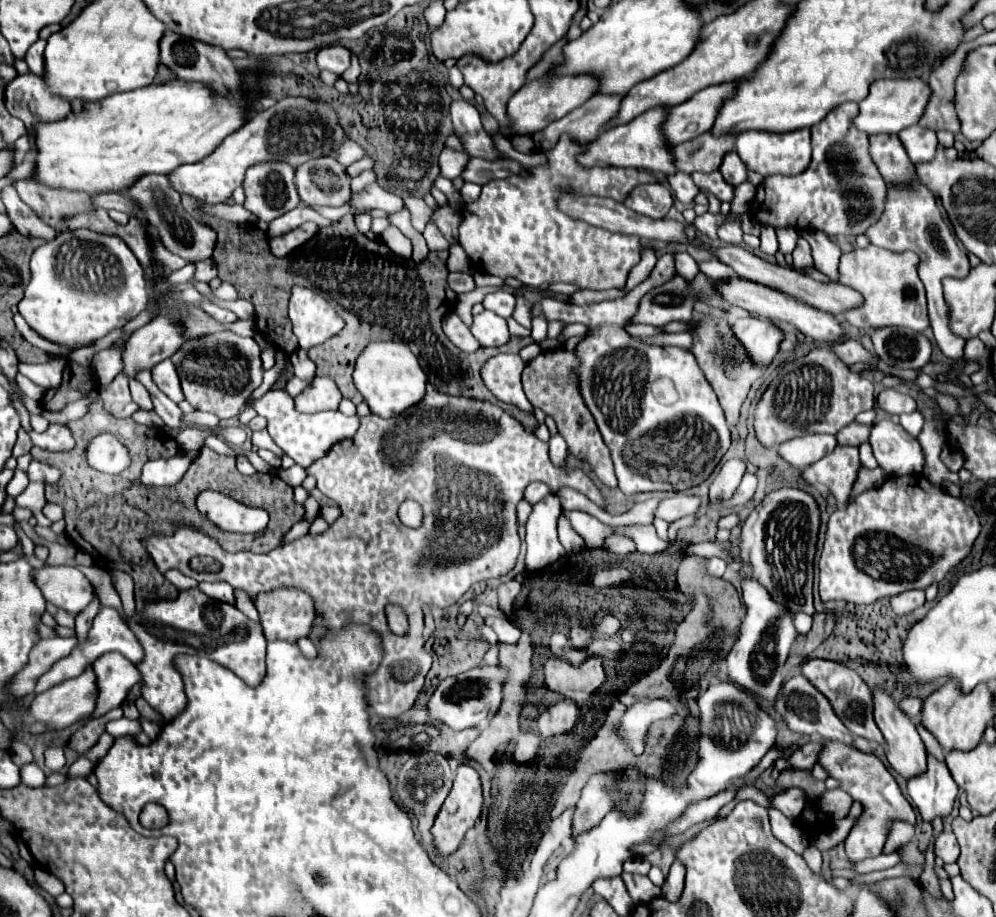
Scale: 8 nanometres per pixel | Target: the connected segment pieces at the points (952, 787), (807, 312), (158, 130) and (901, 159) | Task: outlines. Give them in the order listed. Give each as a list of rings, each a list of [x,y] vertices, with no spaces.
[[[929,751],[927,757],[927,771],[909,781],[909,795],[921,817],[931,821],[933,817],[947,817],[951,813],[957,785],[943,761],[937,761]]]
[[[727,277],[727,279],[721,279],[721,281],[715,281],[715,291],[721,295],[721,299],[725,299],[727,303],[731,305],[737,305],[737,307],[743,307],[747,309],[749,313],[755,313],[763,319],[771,319],[771,321],[785,321],[785,323],[791,323],[795,325],[805,337],[811,337],[819,343],[831,343],[831,341],[837,341],[841,335],[843,335],[843,329],[839,325],[839,321],[829,315],[829,313],[823,313],[819,309],[813,309],[797,299],[793,299],[791,295],[785,295],[777,289],[771,289],[767,285],[761,285],[761,283],[753,283],[753,281],[747,281],[747,279],[741,279],[741,277]]]
[[[263,65],[245,67],[243,75],[243,97],[241,101],[231,99],[215,91],[207,83],[199,81],[183,81],[183,79],[169,79],[163,83],[153,83],[135,91],[109,95],[101,101],[91,101],[85,105],[81,113],[69,113],[65,119],[55,123],[35,125],[35,147],[37,147],[37,169],[33,177],[49,187],[65,187],[65,189],[79,189],[87,195],[103,193],[103,191],[127,191],[141,175],[147,173],[171,173],[179,165],[197,163],[205,159],[215,147],[231,135],[235,129],[243,127],[249,121],[251,107],[265,97],[259,85],[259,77],[265,75]]]
[[[871,135],[871,157],[889,185],[909,185],[917,181],[915,167],[897,135]]]

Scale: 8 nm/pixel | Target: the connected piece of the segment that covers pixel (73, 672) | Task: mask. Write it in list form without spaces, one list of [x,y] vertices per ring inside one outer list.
[[[101,607],[99,613],[97,613],[97,617],[93,619],[93,627],[89,629],[87,641],[85,641],[85,643],[77,643],[77,647],[71,651],[71,655],[67,655],[65,659],[57,661],[57,663],[51,667],[49,673],[41,675],[41,677],[37,679],[35,693],[43,693],[43,691],[49,689],[51,685],[57,685],[57,683],[61,683],[61,681],[65,681],[65,679],[71,679],[71,677],[81,675],[87,665],[91,665],[99,655],[109,653],[109,651],[119,651],[119,653],[123,653],[123,655],[125,655],[129,661],[133,661],[133,663],[143,661],[143,647],[139,645],[137,637],[131,633],[131,629],[129,629],[127,623],[123,621],[123,617],[121,617],[115,609],[111,609],[111,607]]]

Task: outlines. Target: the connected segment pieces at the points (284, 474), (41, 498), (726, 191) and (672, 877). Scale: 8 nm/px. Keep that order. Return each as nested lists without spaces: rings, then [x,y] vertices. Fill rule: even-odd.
[[[295,464],[293,467],[289,467],[289,469],[279,469],[279,473],[277,473],[291,489],[295,489],[295,487],[299,487],[301,483],[303,483],[303,479],[307,477],[307,473],[305,473],[305,469],[303,467],[299,467],[299,465]]]
[[[29,483],[29,487],[15,499],[15,503],[17,503],[17,507],[31,509],[33,517],[37,519],[37,525],[49,527],[51,521],[42,513],[42,508],[46,504],[44,487],[43,483]]]
[[[719,171],[713,173],[691,173],[693,183],[701,189],[701,191],[711,191],[713,195],[717,195],[721,201],[731,201],[735,197],[733,193],[733,185],[727,185],[727,181],[723,181],[723,175]]]
[[[674,861],[661,887],[661,896],[667,901],[679,901],[679,897],[683,893],[684,881],[685,869],[683,869],[683,863]]]

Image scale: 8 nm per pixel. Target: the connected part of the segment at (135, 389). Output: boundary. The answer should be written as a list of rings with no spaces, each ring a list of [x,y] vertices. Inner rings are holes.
[[[134,379],[129,382],[129,387],[131,389],[131,395],[133,395],[133,399],[135,399],[135,403],[137,403],[141,409],[151,411],[151,409],[153,409],[153,403],[151,403],[149,391]]]

